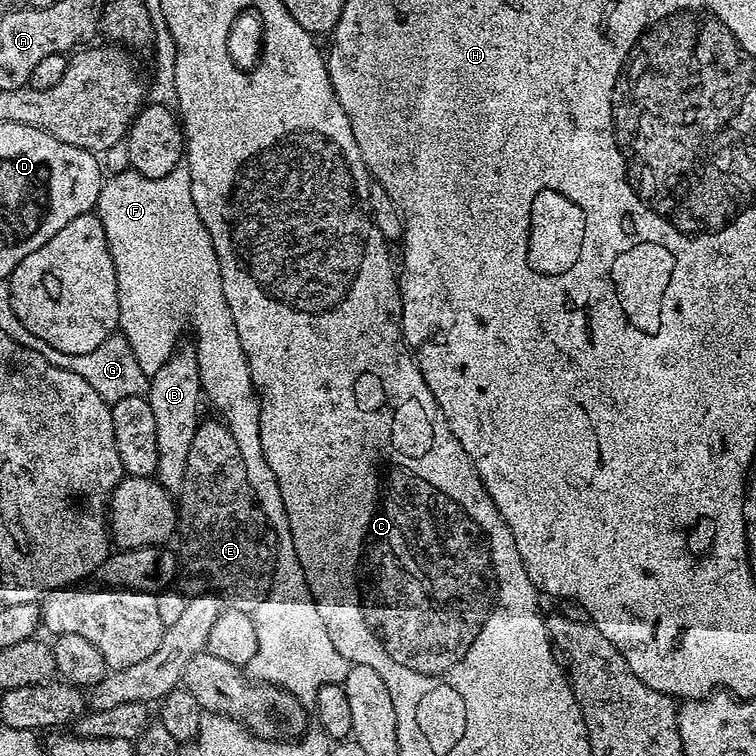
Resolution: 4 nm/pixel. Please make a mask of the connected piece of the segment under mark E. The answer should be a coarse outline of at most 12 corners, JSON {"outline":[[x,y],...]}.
{"outline":[[227,423],[190,442],[178,493],[188,596],[251,614],[276,536]]}

